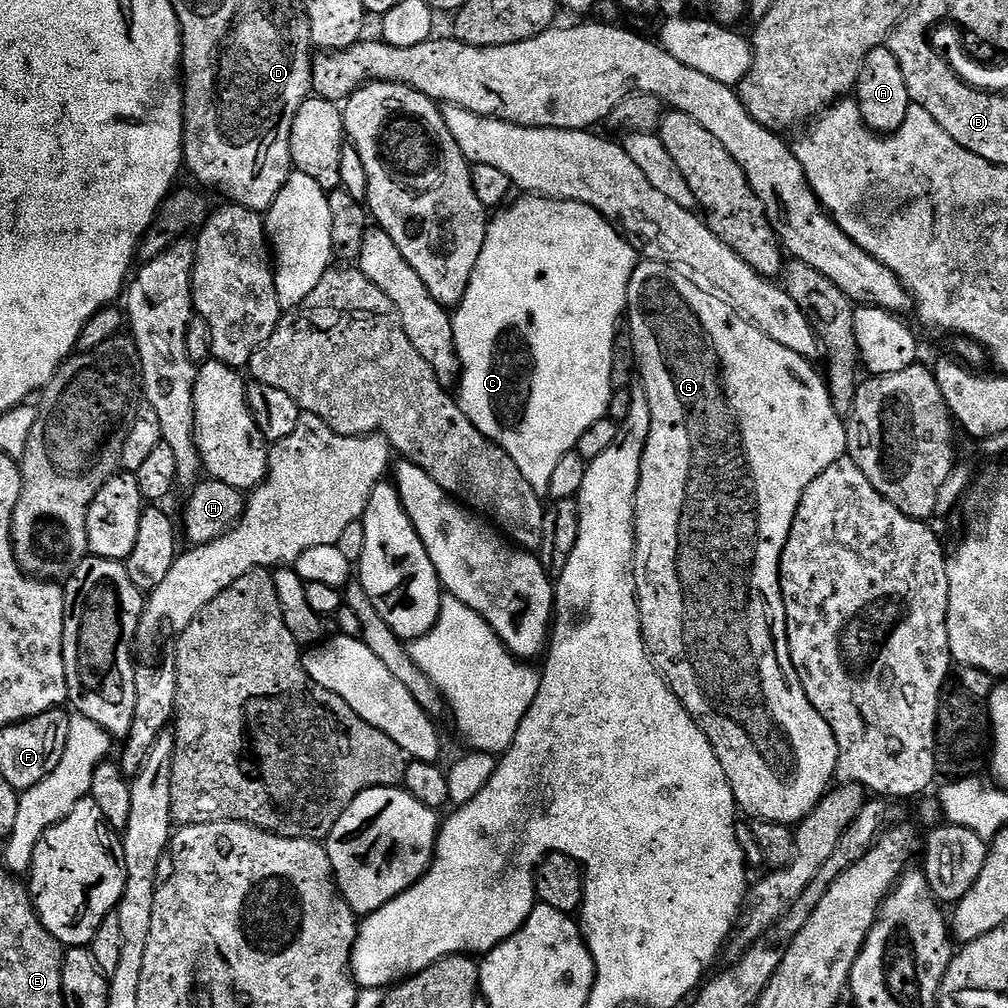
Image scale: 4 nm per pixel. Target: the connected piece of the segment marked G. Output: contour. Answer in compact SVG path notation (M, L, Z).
M647 258L641 259L639 263L637 263L634 274L630 278L630 286L628 287L626 328L634 342L636 362L638 365L638 380L646 390L646 398L650 402L650 438L646 442L646 450L642 454L642 462L640 463L640 477L638 478L638 490L636 491L636 559L632 561L632 572L636 575L636 601L638 602L638 610L640 611L640 625L642 626L642 634L644 635L644 645L646 646L648 655L652 657L652 664L655 666L656 671L660 673L660 677L668 684L668 689L677 696L682 702L682 706L694 718L696 725L706 734L710 746L714 746L714 754L718 754L718 762L722 762L722 770L726 770L726 778L730 782L730 790L734 790L737 809L739 809L743 815L745 812L746 815L752 816L748 818L751 818L753 821L765 820L766 822L774 822L775 824L795 826L816 809L821 798L833 787L836 763L840 757L840 751L838 750L838 742L834 738L834 730L830 730L826 718L822 718L822 714L818 714L818 710L814 710L810 698L806 698L806 690L802 690L802 682L798 678L798 674L794 670L794 662L790 658L784 595L780 589L780 559L782 558L782 550L788 541L788 535L792 529L792 523L796 517L800 499L802 498L802 494L806 494L806 486L810 486L810 482L814 482L814 478L818 478L818 474L822 474L822 470L826 470L826 466L834 466L834 462L838 462L841 456L847 453L848 429L845 421L834 410L825 377L821 375L821 373L819 376L819 374L812 369L815 367L813 367L809 361L798 354L794 354L794 350L786 350L786 346L774 342L774 338L762 334L762 330L758 330L752 323L745 320L723 296L717 296L715 292L701 286L691 275L685 274L681 269L673 268L670 264L663 264L657 260L649 260Z

